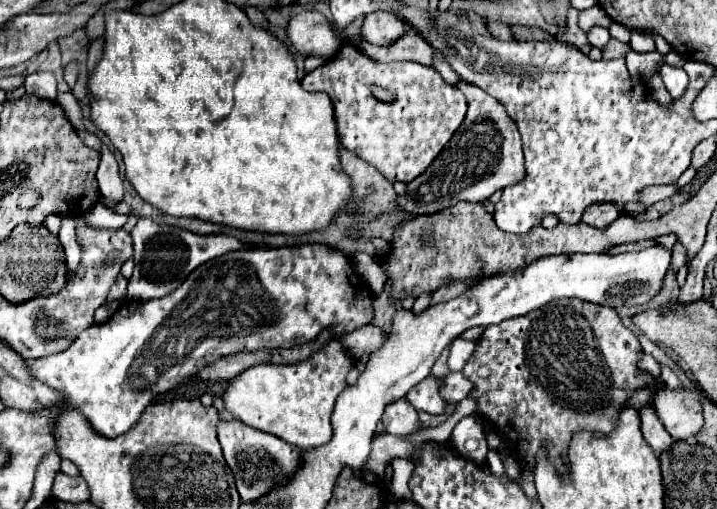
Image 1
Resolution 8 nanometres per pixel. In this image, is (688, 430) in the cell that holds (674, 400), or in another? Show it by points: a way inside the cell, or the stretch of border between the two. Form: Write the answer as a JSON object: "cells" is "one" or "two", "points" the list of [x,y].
{"cells":"one","points":[[680,416]]}

